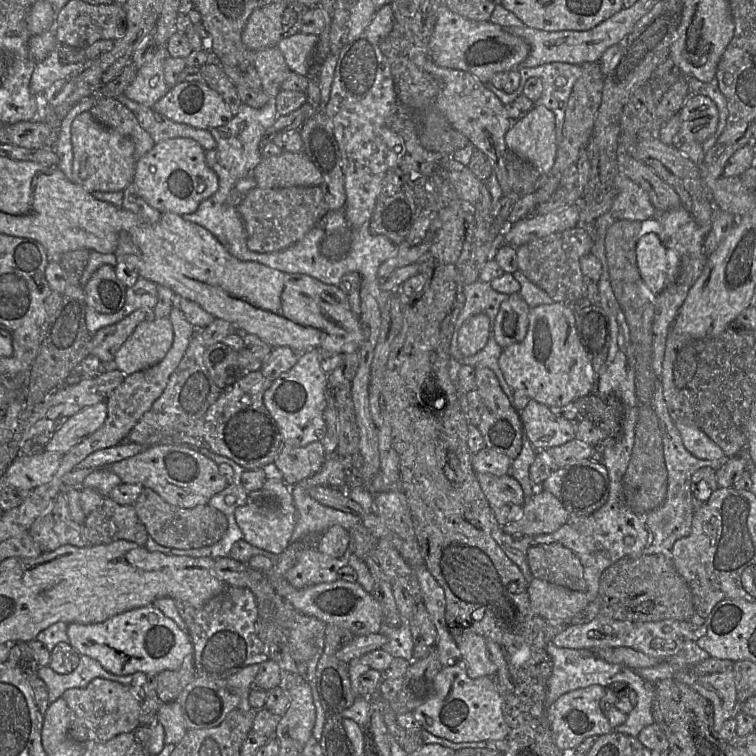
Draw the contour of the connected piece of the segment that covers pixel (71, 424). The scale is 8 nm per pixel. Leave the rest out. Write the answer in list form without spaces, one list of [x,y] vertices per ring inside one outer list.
[[[106,401],[83,408],[62,421],[60,427],[52,434],[45,450],[66,454],[71,448],[98,430],[106,418]]]

